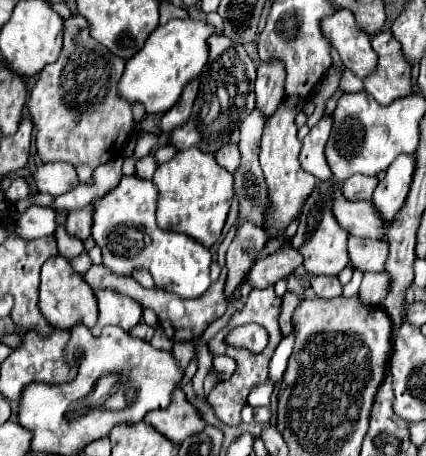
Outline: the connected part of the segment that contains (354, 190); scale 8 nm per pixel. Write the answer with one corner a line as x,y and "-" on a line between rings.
357,174
357,176
351,176
349,180
345,180
341,190
343,190
347,200
371,200
373,190
377,188
377,184
379,184
377,178

